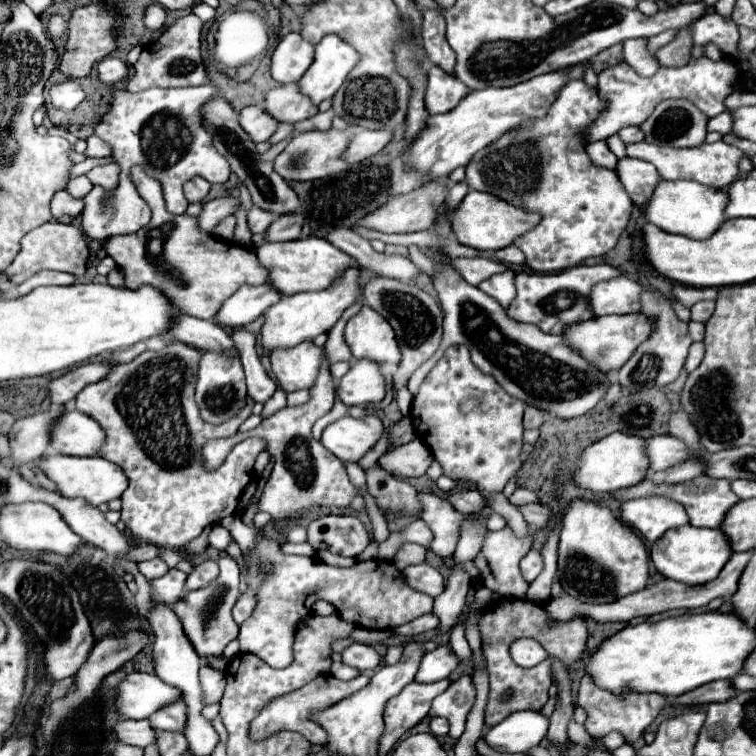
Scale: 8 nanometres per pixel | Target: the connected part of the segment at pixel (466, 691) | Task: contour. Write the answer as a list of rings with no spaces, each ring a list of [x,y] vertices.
[[[463,675],[451,687],[433,699],[429,717],[443,717],[449,721],[449,735],[459,739],[465,729],[465,717],[475,701],[475,687],[471,675]]]

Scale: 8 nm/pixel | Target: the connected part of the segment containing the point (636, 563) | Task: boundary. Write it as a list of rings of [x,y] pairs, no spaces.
[[[579,499],[569,505],[563,517],[557,579],[565,593],[585,603],[611,603],[617,597],[625,597],[647,587],[649,557],[635,531],[621,523],[609,507]]]

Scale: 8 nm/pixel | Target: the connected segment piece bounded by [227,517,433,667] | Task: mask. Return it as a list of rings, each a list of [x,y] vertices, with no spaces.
[[[231,517],[231,525],[227,527],[231,531],[231,535],[235,537],[237,545],[241,547],[243,555],[257,561],[261,573],[263,573],[263,585],[259,585],[259,597],[257,597],[257,605],[253,609],[253,615],[241,625],[241,633],[239,633],[239,645],[243,653],[253,653],[259,659],[263,659],[267,665],[271,667],[287,667],[293,661],[293,635],[295,635],[295,627],[299,623],[299,619],[303,619],[305,615],[311,613],[311,605],[319,599],[329,601],[331,605],[335,605],[339,617],[343,617],[345,621],[357,625],[357,627],[365,627],[365,629],[393,629],[399,627],[403,623],[409,623],[421,615],[431,613],[433,607],[433,599],[425,593],[413,591],[403,577],[399,577],[397,567],[393,565],[393,561],[363,561],[363,563],[355,563],[353,567],[331,567],[327,563],[317,561],[315,557],[303,557],[303,555],[283,555],[281,549],[277,547],[277,541],[273,541],[271,537],[261,535],[259,529],[255,527],[247,527],[243,525],[237,517]]]

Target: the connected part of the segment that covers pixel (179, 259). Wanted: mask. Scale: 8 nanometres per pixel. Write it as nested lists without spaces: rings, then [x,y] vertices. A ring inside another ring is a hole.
[[[139,167],[133,169],[133,179],[139,185],[149,185],[141,191],[141,197],[149,203],[153,217],[147,227],[139,233],[113,237],[105,241],[107,255],[115,259],[125,277],[125,287],[139,289],[141,285],[151,285],[165,293],[169,303],[187,315],[199,319],[213,319],[225,299],[229,299],[241,285],[261,285],[267,281],[267,271],[259,265],[255,253],[235,243],[219,241],[211,233],[203,233],[197,227],[199,217],[193,215],[171,215],[163,205],[159,183],[147,177]]]

